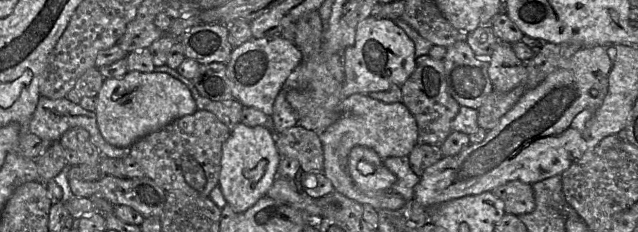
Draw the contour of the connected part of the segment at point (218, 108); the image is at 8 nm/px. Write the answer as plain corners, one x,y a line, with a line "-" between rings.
166,64
159,67
155,66
154,72
167,73
180,82
183,82
190,90
196,102
197,109
213,113
230,131
237,124
241,123
241,114
244,106
239,101
235,99
224,102
211,101
201,96
192,81
181,76
175,69
168,67

